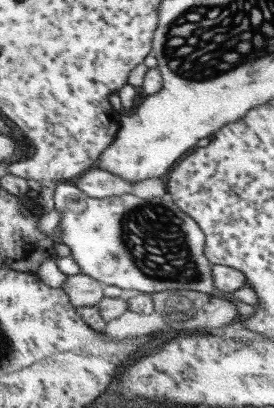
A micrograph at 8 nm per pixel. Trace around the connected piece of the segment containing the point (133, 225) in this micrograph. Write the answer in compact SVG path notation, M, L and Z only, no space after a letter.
M66 181L57 184L54 207L63 213L63 220L59 224L63 229L63 235L60 238L62 243L71 249L69 257L73 257L79 264L81 274L94 277L104 286L114 285L121 289L137 289L141 294L175 289L208 294L218 291L213 281L212 264L204 254L205 234L199 224L179 209L170 197L141 199L132 194L125 194L95 199Z

